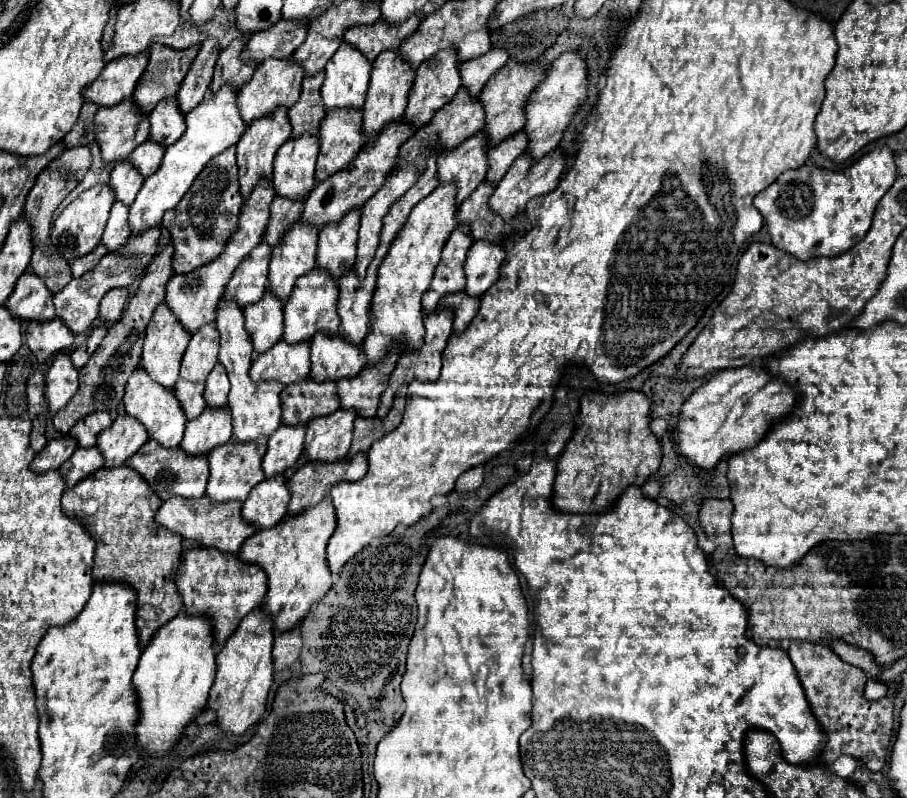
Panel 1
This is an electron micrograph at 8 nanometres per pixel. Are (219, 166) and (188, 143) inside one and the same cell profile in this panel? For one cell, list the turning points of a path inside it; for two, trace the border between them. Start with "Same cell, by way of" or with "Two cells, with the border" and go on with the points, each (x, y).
Two cells, with the border (187, 192), (210, 159), (213, 159), (218, 153), (222, 153), (224, 149), (228, 149), (232, 145), (236, 146)

